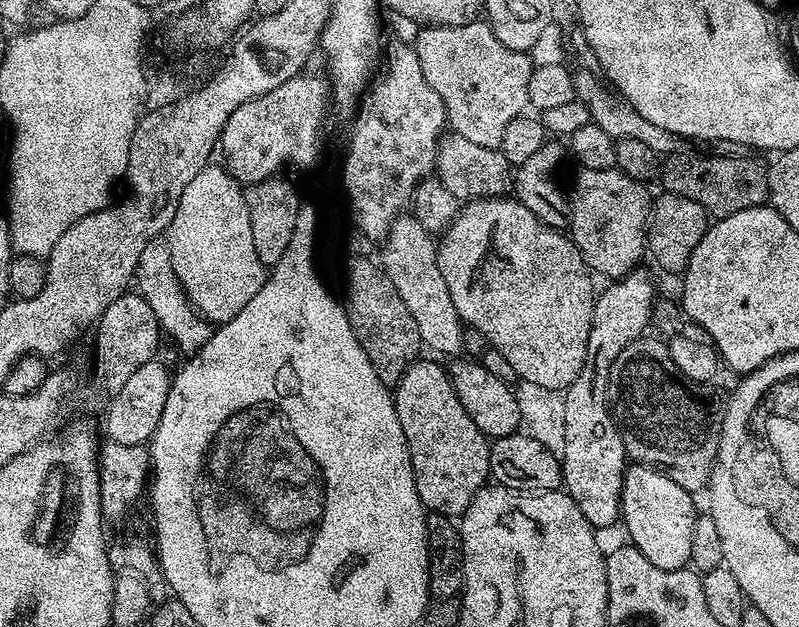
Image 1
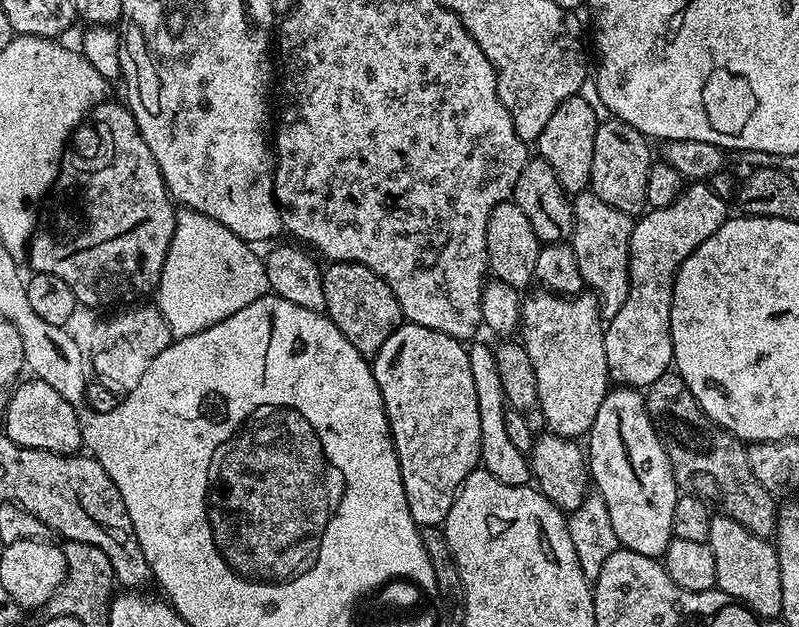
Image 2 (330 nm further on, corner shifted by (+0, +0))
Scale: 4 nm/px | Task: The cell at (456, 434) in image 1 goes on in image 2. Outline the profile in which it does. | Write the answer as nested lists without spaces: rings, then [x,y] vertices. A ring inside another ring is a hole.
[[[401,323],[398,331],[382,342],[382,350],[371,361],[372,376],[380,387],[384,399],[384,412],[392,432],[392,445],[396,447],[396,461],[400,463],[402,486],[410,515],[421,526],[443,525],[456,494],[464,480],[477,471],[480,464],[482,422],[478,410],[478,394],[474,390],[474,377],[470,374],[468,349],[459,340],[445,332],[435,332],[417,324]],[[400,335],[412,336],[408,344],[400,344]]]

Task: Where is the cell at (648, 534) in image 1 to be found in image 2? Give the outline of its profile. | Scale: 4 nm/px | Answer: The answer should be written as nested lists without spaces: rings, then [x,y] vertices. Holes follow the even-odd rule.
[[[616,386],[609,390],[604,395],[602,406],[598,406],[598,414],[594,418],[592,428],[586,434],[587,440],[586,459],[590,480],[595,491],[605,500],[606,510],[610,514],[610,523],[619,543],[643,556],[663,557],[668,543],[674,539],[672,523],[678,489],[670,458],[644,405],[644,392],[627,386]]]

